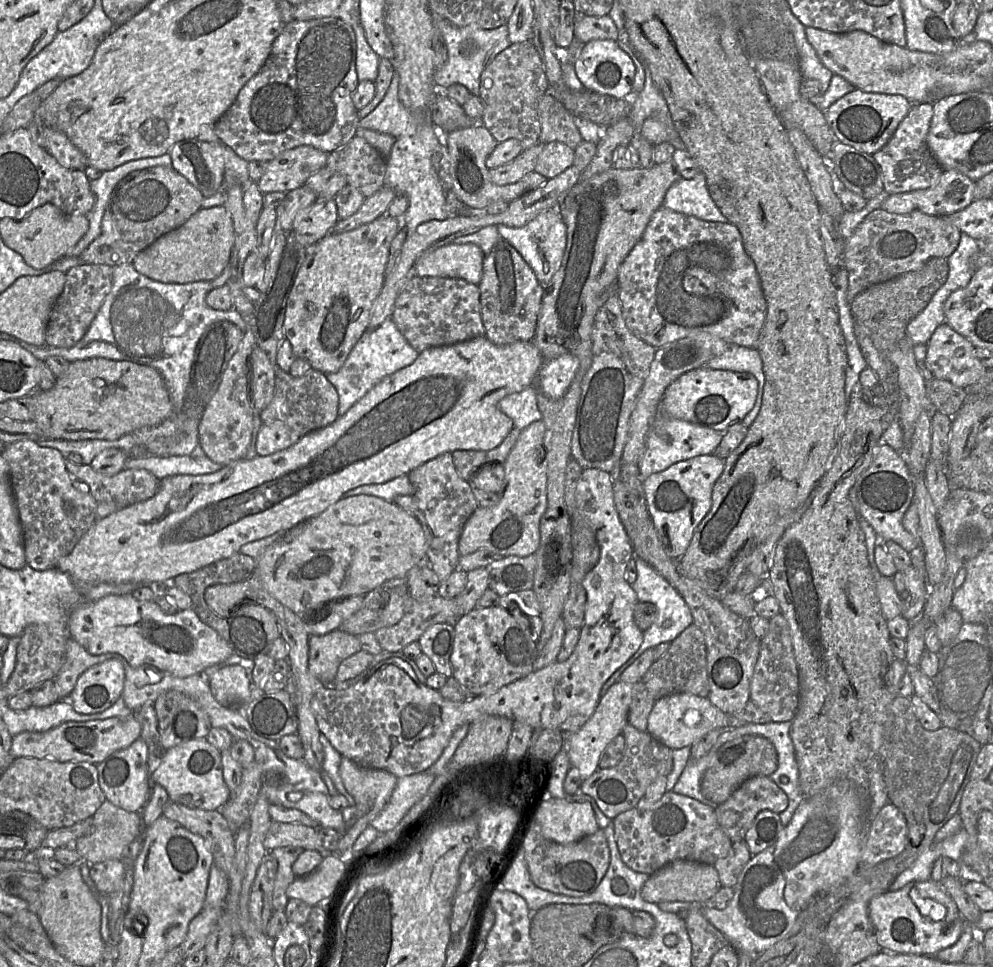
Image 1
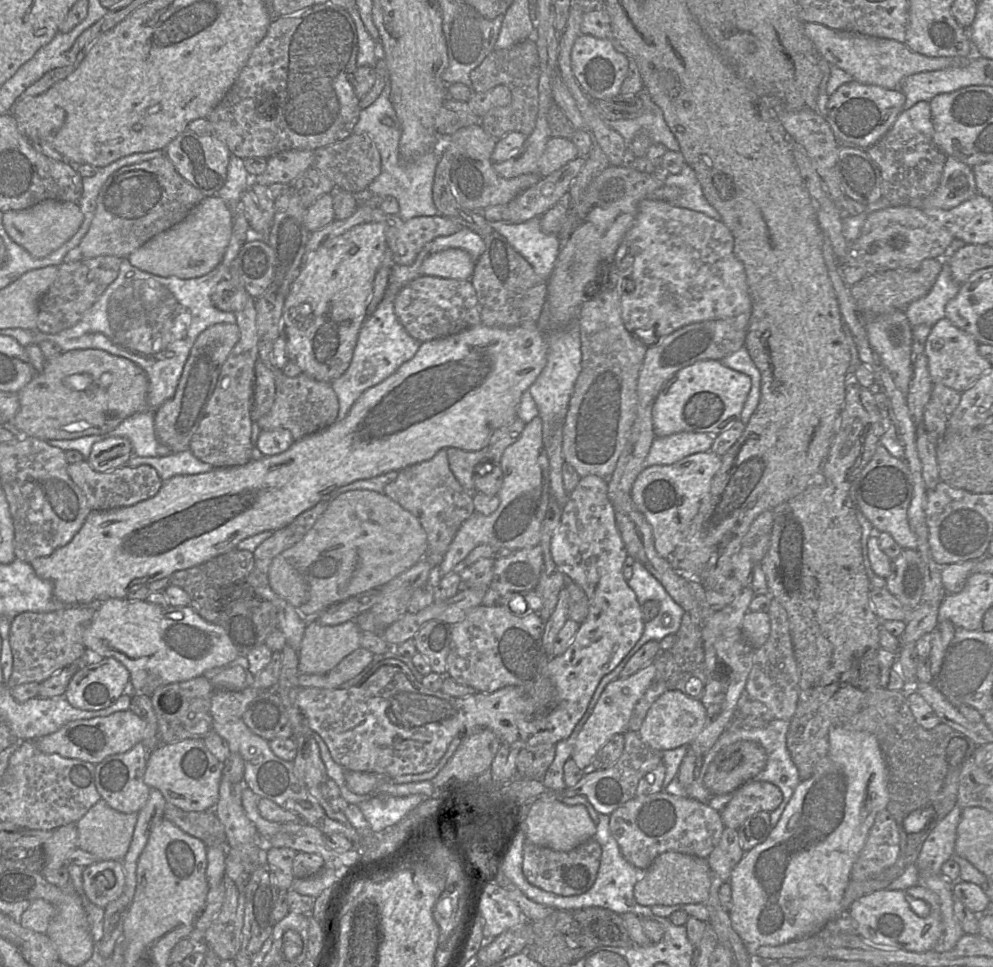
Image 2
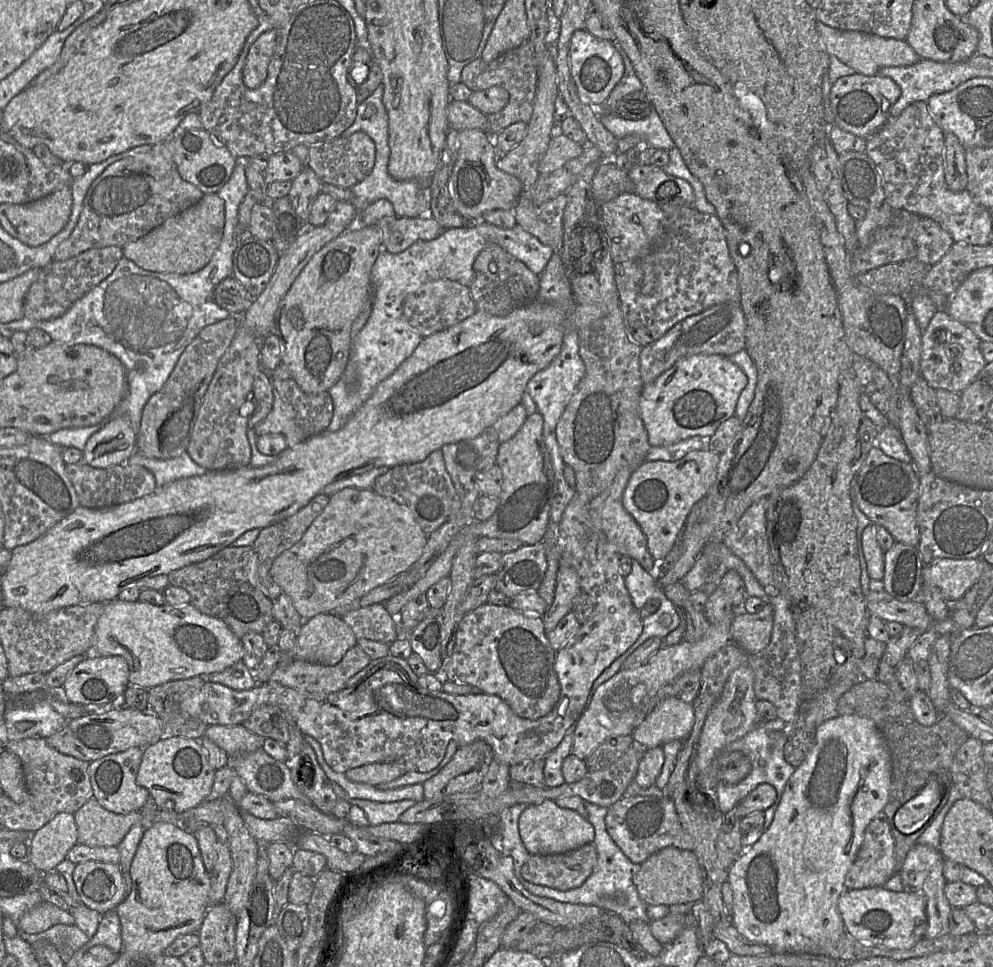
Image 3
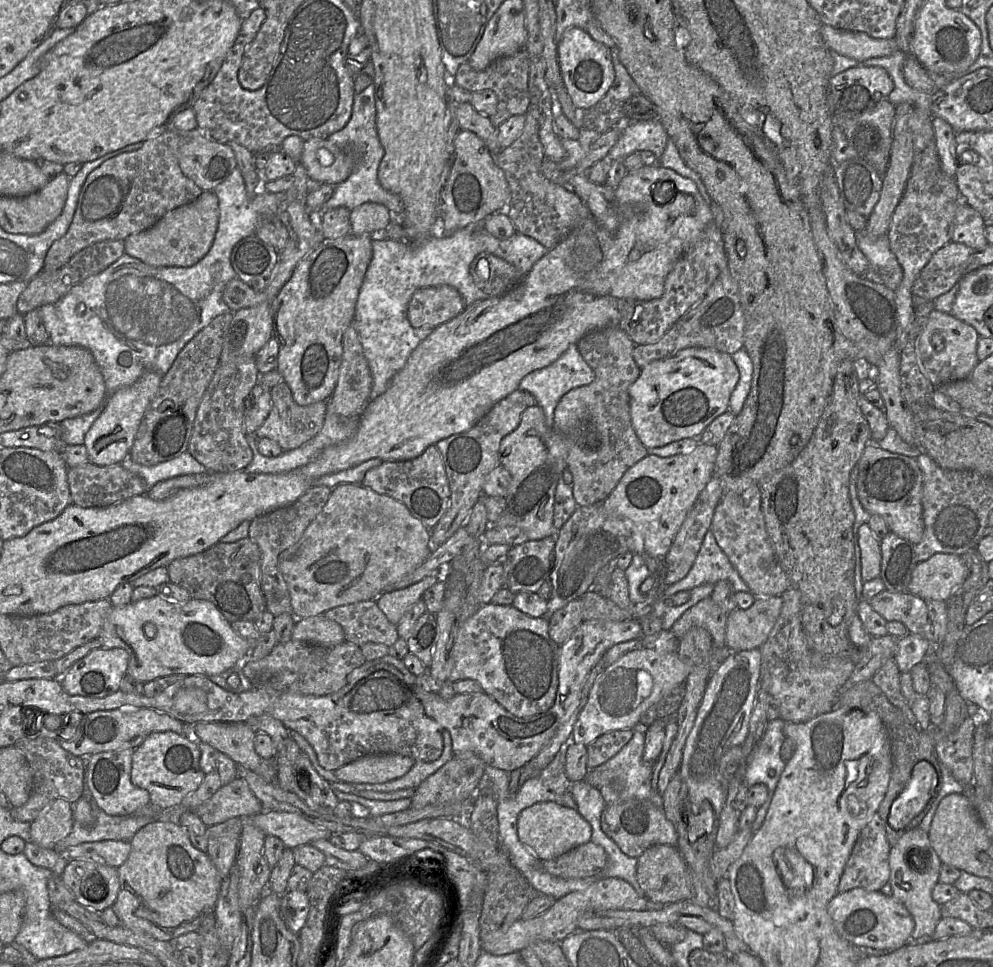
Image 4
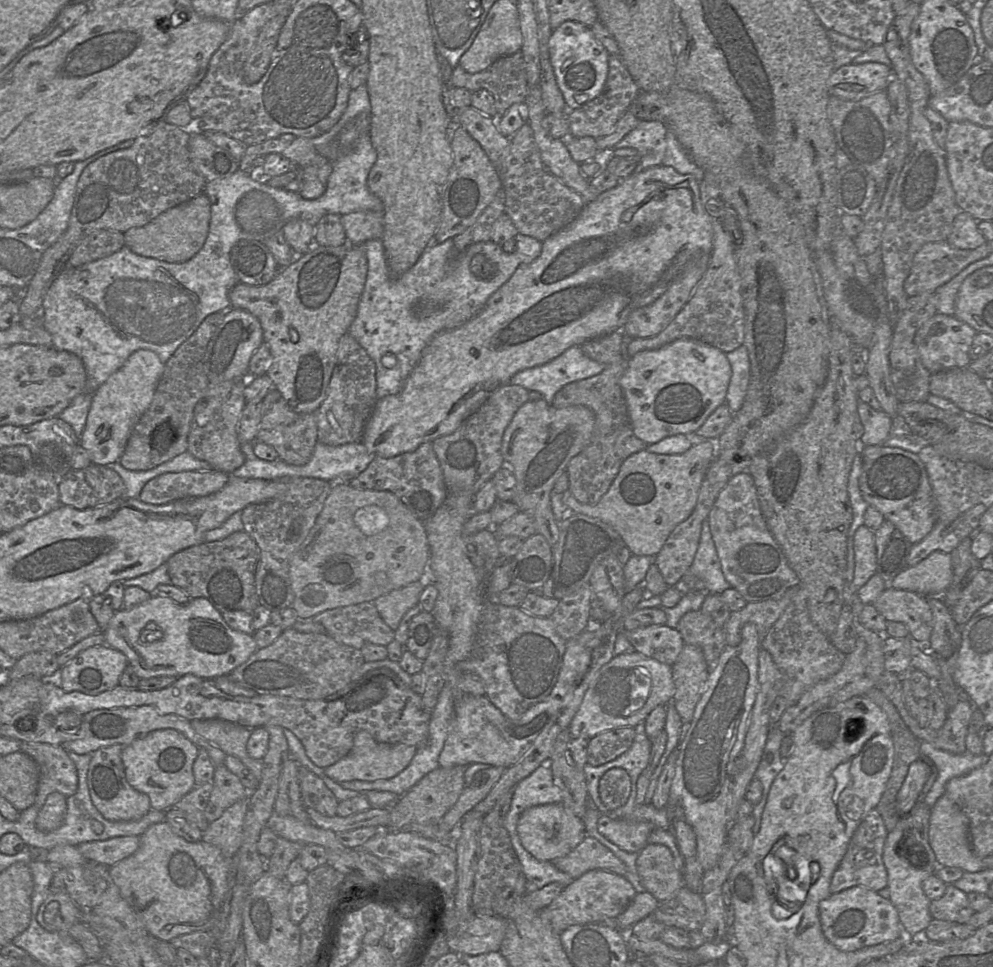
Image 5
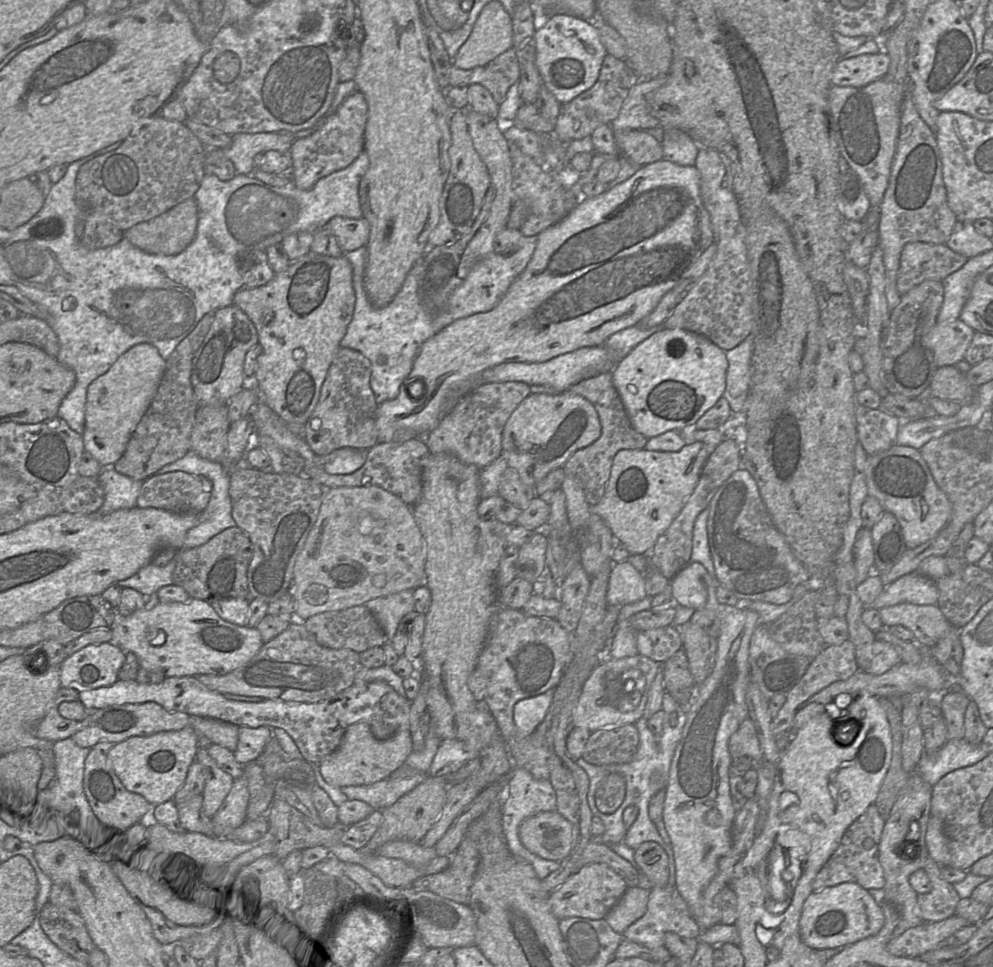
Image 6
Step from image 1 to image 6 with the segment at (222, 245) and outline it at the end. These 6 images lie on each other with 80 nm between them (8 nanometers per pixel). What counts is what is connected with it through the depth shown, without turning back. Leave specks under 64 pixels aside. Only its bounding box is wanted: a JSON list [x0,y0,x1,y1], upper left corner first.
[124,197,198,255]

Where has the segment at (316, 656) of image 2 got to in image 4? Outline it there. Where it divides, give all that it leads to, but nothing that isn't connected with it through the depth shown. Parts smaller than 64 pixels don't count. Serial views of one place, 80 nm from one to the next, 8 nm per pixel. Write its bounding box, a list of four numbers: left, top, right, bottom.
[292,614,346,647]

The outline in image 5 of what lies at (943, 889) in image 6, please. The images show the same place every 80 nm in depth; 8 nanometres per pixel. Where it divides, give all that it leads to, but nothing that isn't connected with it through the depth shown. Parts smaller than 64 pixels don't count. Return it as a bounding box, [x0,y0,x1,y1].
[930,884,975,924]

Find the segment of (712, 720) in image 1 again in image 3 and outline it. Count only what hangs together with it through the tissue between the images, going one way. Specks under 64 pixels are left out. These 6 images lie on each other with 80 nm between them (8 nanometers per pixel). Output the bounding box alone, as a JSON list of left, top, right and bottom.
[632,697,695,749]

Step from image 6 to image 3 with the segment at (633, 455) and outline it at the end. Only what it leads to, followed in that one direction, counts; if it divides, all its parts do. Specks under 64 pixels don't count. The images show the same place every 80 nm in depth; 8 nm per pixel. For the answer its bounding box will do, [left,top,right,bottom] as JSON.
[623,448,720,560]

